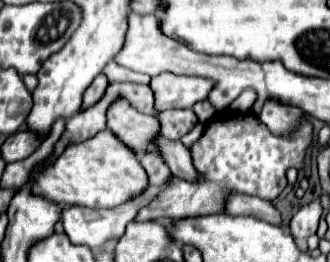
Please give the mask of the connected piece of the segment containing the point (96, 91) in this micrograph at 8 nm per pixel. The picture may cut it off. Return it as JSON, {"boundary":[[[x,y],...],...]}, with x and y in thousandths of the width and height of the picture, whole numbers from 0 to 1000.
{"boundary":[[[294,286],[288,309],[264,332],[264,347],[258,347],[258,363],[252,363],[252,401],[245,401],[239,424],[258,424],[264,408],[288,401],[288,393],[318,363],[318,340],[324,340],[324,302],[318,302],[312,286]]]}

